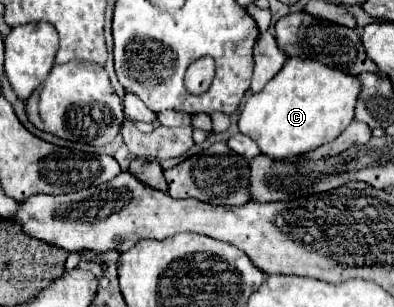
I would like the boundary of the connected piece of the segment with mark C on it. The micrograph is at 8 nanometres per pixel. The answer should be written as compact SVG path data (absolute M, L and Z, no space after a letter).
M288 58L284 68L244 104L238 120L242 134L248 134L264 156L286 160L332 142L354 120L360 82L350 74L328 68L316 60Z

